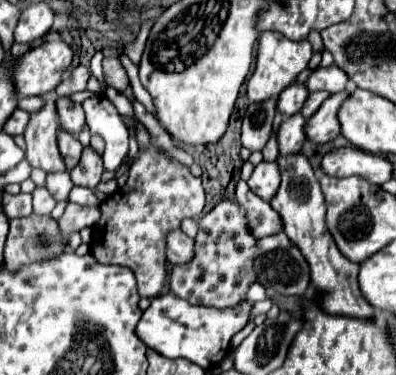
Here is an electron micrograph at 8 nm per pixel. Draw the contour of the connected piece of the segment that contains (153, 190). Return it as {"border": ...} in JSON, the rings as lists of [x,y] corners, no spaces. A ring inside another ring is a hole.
{"border":[[[123,116],[123,122],[127,128],[135,126],[139,156],[131,164],[127,184],[119,190],[117,198],[113,200],[107,196],[107,200],[101,204],[103,216],[97,226],[93,226],[91,254],[101,264],[119,264],[131,268],[137,280],[139,296],[155,298],[167,282],[165,236],[169,230],[179,228],[183,218],[201,216],[205,206],[205,192],[199,176],[193,176],[187,166],[167,160],[167,156],[163,156],[163,152],[151,144],[147,128],[143,128],[137,118]]]}

